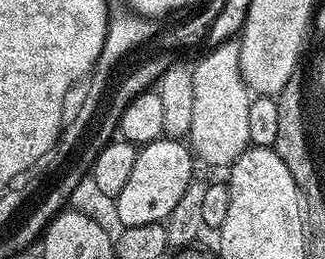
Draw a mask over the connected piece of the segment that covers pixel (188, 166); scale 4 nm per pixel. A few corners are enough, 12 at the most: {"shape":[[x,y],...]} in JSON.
{"shape":[[181,139],[141,145],[119,225],[165,222],[195,179]]}

